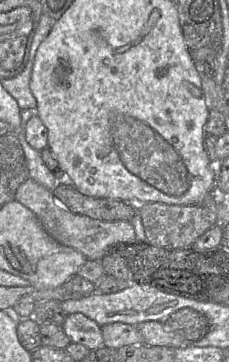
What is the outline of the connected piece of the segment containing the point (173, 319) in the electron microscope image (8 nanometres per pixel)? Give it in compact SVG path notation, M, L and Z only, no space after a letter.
M192 308L176 311L163 322L163 325L167 330L176 332L189 341L202 339L210 329L207 316Z

